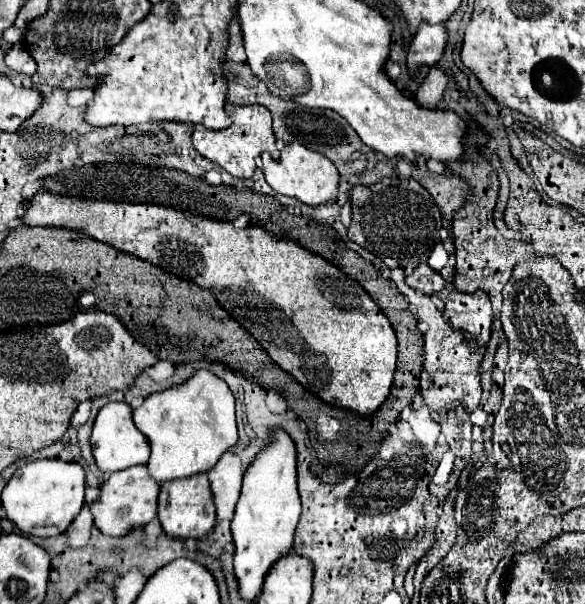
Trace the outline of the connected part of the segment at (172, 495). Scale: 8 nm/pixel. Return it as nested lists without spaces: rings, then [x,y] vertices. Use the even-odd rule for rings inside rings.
[[[208,473],[162,483],[160,499],[158,499],[158,517],[166,535],[176,539],[180,537],[202,539],[216,525],[216,507],[214,507],[214,495],[210,489]]]

